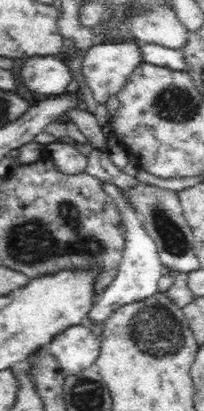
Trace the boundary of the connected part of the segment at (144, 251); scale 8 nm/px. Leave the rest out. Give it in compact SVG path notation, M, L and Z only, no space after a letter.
M100 181L100 183L104 186L104 192L106 192L110 198L116 200L127 231L125 234L125 249L116 276L114 280L110 281L110 284L108 284L104 292L96 296L94 308L92 308L90 314L87 315L85 326L88 326L88 328L92 328L91 324L102 325L103 320L120 305L142 301L153 296L153 294L157 292L158 280L162 278L162 274L164 274L162 270L164 270L165 267L164 264L162 264L162 259L160 258L155 242L146 232L137 212L130 206L130 202L126 200L123 188L109 181Z

